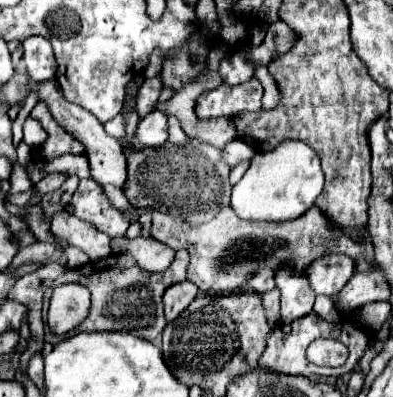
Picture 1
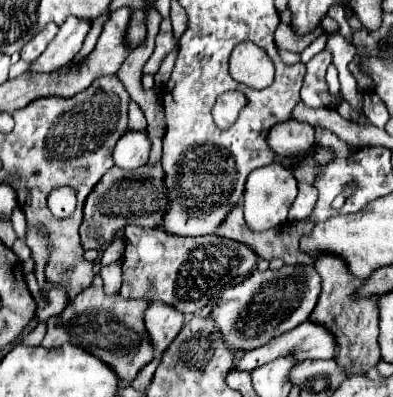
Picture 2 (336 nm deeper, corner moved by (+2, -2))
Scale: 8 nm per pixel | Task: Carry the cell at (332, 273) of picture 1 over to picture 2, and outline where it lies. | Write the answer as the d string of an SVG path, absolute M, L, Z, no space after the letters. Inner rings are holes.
M282 266L280 270L252 272L246 280L230 286L212 304L210 318L232 352L248 352L268 344L268 340L300 326L310 318L320 294L320 276L314 266Z

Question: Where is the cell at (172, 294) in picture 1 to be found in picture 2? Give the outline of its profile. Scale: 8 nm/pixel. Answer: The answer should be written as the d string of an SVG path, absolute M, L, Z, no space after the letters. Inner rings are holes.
M150 304L144 312L144 324L156 352L164 352L182 330L184 316L166 304Z

